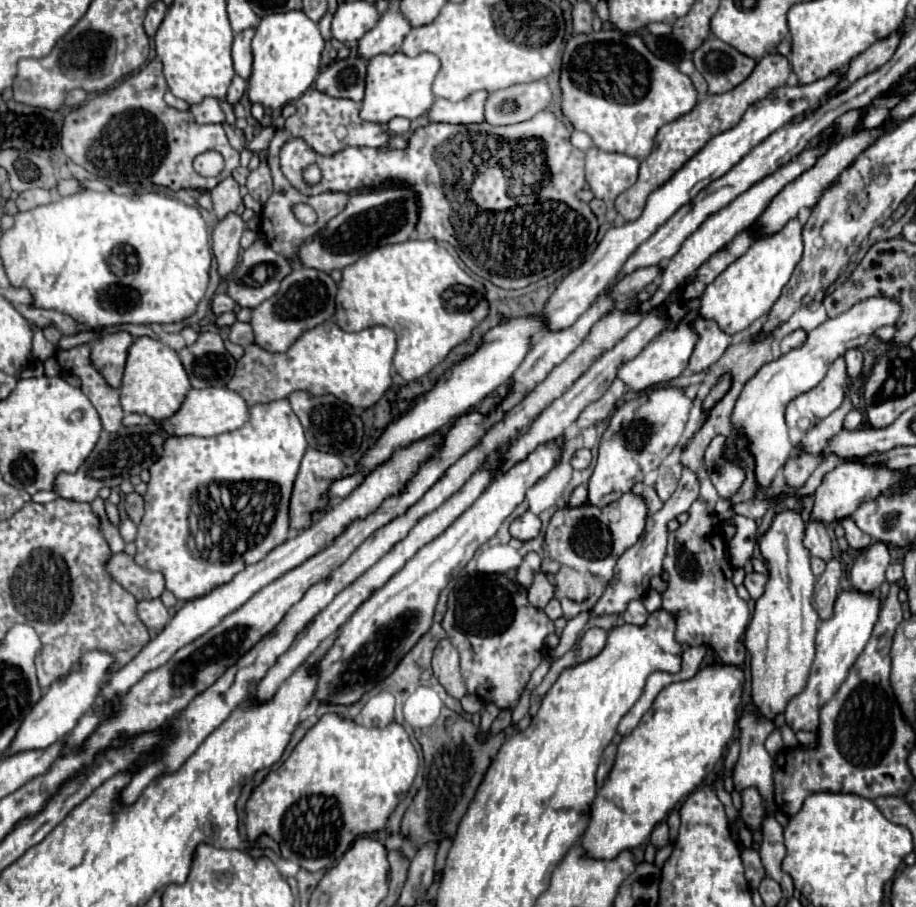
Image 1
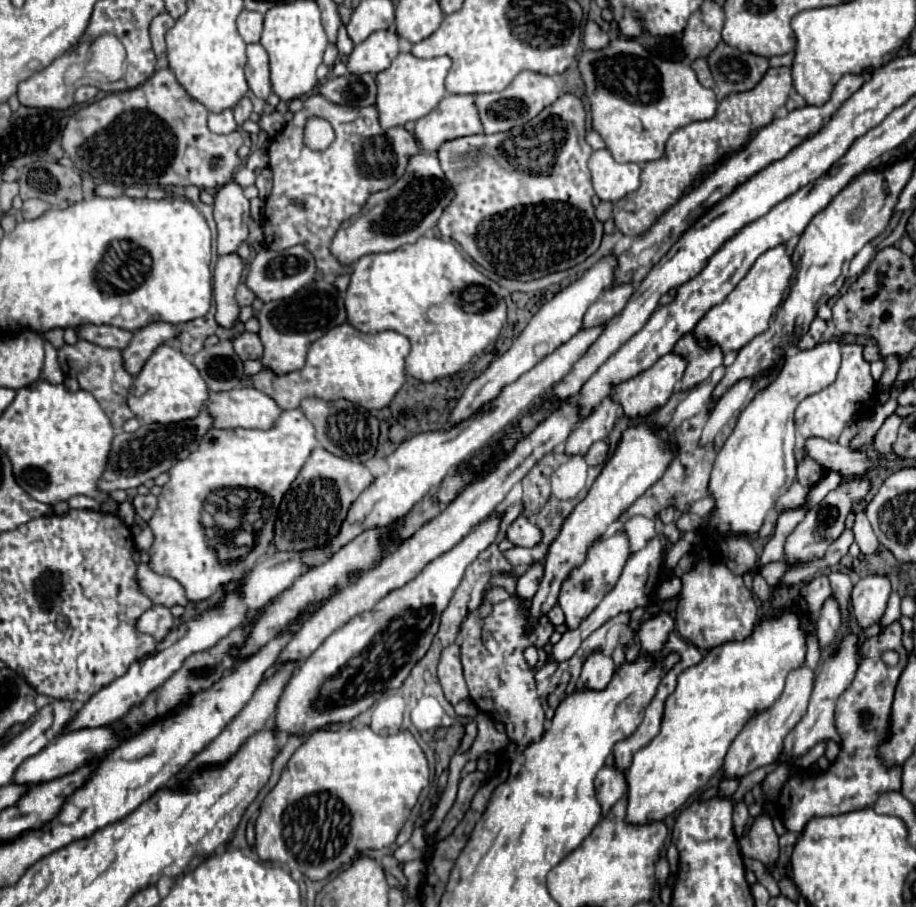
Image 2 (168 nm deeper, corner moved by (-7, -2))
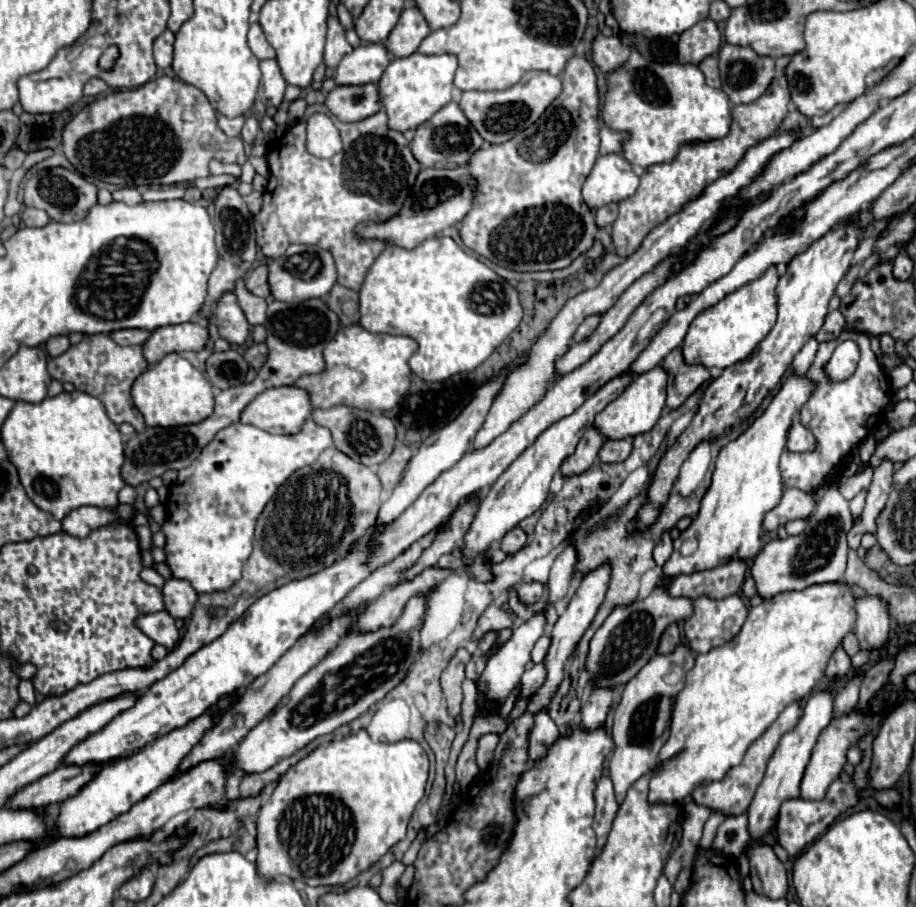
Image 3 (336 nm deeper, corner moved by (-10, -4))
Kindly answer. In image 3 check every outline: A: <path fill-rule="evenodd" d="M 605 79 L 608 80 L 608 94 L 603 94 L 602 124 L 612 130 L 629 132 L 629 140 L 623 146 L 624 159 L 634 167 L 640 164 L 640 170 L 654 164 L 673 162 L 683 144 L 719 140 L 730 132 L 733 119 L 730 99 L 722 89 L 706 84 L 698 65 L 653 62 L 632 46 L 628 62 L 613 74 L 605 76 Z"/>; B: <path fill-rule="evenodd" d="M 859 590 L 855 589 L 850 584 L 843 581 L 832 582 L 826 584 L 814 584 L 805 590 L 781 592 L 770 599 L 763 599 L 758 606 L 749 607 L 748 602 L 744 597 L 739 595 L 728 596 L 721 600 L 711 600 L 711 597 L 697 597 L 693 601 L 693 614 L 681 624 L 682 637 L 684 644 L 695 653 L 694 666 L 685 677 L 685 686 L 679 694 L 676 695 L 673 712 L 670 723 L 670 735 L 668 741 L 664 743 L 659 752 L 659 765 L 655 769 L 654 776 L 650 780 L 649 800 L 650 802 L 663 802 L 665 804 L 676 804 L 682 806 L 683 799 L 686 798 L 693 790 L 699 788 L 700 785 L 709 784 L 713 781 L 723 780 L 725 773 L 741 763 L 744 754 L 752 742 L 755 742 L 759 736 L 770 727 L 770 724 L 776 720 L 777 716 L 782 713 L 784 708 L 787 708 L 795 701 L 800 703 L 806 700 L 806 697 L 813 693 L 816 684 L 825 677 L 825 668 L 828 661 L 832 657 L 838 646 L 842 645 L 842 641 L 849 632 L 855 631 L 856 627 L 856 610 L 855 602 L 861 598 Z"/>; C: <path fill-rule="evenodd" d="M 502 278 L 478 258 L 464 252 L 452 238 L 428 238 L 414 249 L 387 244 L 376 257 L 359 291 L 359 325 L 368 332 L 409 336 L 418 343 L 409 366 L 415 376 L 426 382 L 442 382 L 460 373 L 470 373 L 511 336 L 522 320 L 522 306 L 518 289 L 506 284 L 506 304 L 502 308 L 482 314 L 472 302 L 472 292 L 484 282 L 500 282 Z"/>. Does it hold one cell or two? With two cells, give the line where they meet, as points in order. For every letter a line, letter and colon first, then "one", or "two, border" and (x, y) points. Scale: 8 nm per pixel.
A: one
B: two, border (749, 607), (741, 627), (729, 640), (710, 649), (706, 653), (696, 654)
C: one

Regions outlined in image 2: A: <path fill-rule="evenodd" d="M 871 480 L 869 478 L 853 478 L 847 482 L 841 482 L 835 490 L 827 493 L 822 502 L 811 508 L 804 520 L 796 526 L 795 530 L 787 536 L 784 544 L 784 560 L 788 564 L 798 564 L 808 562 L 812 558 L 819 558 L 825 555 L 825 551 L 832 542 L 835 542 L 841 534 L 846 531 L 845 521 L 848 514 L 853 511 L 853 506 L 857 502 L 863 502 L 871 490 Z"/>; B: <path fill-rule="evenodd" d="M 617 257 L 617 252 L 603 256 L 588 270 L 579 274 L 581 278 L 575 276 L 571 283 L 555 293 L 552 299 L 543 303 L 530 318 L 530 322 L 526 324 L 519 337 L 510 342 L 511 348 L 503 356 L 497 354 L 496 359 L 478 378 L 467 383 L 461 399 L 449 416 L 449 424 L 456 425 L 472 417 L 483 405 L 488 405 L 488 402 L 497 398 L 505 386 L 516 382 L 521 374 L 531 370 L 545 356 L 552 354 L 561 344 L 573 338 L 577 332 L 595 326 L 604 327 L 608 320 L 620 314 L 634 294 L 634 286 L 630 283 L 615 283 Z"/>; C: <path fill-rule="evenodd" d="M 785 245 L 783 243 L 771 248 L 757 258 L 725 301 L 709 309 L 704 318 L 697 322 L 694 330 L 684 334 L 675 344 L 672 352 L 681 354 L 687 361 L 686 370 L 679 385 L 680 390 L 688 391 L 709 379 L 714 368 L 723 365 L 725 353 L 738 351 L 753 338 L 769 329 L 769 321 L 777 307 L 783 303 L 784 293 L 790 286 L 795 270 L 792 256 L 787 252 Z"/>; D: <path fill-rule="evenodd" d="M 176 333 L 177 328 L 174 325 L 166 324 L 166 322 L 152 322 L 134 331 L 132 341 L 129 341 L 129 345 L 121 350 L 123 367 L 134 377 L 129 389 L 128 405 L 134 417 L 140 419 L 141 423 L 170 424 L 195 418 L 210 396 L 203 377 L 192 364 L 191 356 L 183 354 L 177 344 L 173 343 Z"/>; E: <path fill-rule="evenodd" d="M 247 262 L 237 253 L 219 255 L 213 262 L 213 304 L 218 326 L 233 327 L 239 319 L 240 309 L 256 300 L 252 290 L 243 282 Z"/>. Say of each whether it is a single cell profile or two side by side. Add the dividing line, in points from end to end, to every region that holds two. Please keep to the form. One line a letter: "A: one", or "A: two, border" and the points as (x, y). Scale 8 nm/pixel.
A: one
B: two, border (614, 282), (585, 311), (581, 322), (584, 328)
C: two, border (691, 333), (701, 342), (716, 343), (724, 353)
D: two, border (172, 342), (161, 343), (148, 356), (134, 377)
E: two, border (242, 282), (235, 289), (235, 300), (240, 308)

